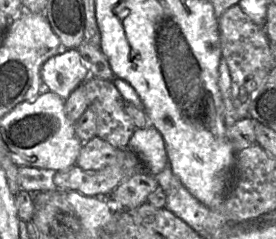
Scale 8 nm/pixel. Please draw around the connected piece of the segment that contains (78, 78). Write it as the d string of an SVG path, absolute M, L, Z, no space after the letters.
M68 49L49 58L41 68L43 84L49 92L57 94L63 100L89 77L89 69L77 49Z

